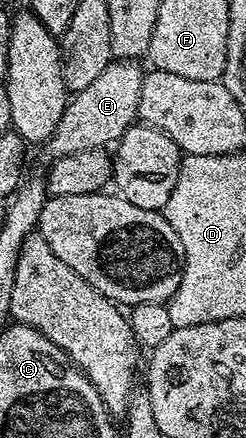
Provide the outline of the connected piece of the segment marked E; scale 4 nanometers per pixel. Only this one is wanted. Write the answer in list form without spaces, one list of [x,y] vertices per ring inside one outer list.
[[[112,59],[105,67],[105,71],[101,71],[101,75],[97,75],[97,79],[93,79],[93,83],[89,83],[89,87],[85,87],[85,91],[74,94],[68,100],[65,111],[61,115],[61,123],[57,123],[53,135],[45,142],[45,149],[51,152],[52,158],[73,155],[77,151],[86,149],[110,146],[110,141],[111,144],[118,142],[119,138],[123,136],[123,132],[131,125],[136,124],[141,99],[141,83],[145,72],[144,66],[141,67],[138,64],[140,62],[135,59]]]

